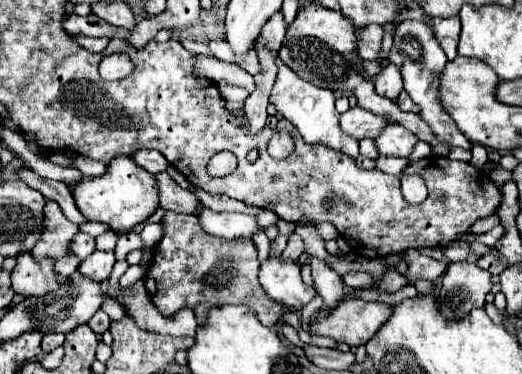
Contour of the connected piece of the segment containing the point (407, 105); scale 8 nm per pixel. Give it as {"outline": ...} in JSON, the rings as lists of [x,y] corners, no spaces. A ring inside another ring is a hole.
{"outline":[[[401,92],[401,96],[397,98],[397,104],[399,104],[399,108],[403,110],[403,112],[415,112],[415,114],[419,114],[421,110],[419,110],[419,106],[409,98],[409,94],[407,92]]]}

